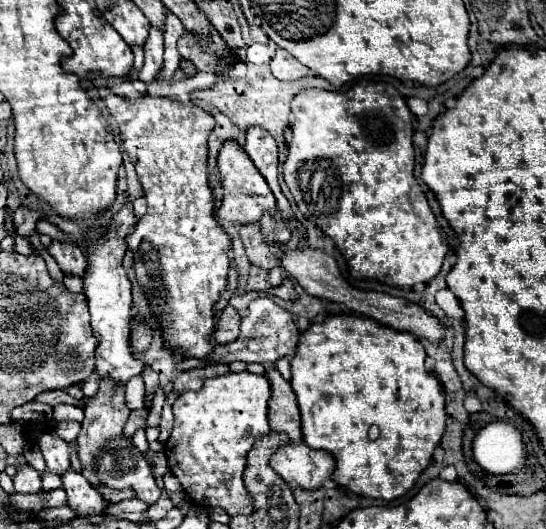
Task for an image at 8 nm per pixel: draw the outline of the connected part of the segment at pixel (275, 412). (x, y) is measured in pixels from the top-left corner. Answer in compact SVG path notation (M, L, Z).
M275 369L267 371L267 379L271 383L271 401L269 401L269 425L271 431L285 433L291 443L303 441L301 431L301 415L297 397L291 389L291 383L285 381Z

